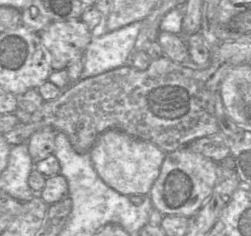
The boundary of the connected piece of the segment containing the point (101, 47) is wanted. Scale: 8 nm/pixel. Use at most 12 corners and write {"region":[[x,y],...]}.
{"region":[[142,21],[92,30],[79,79],[126,65]]}

